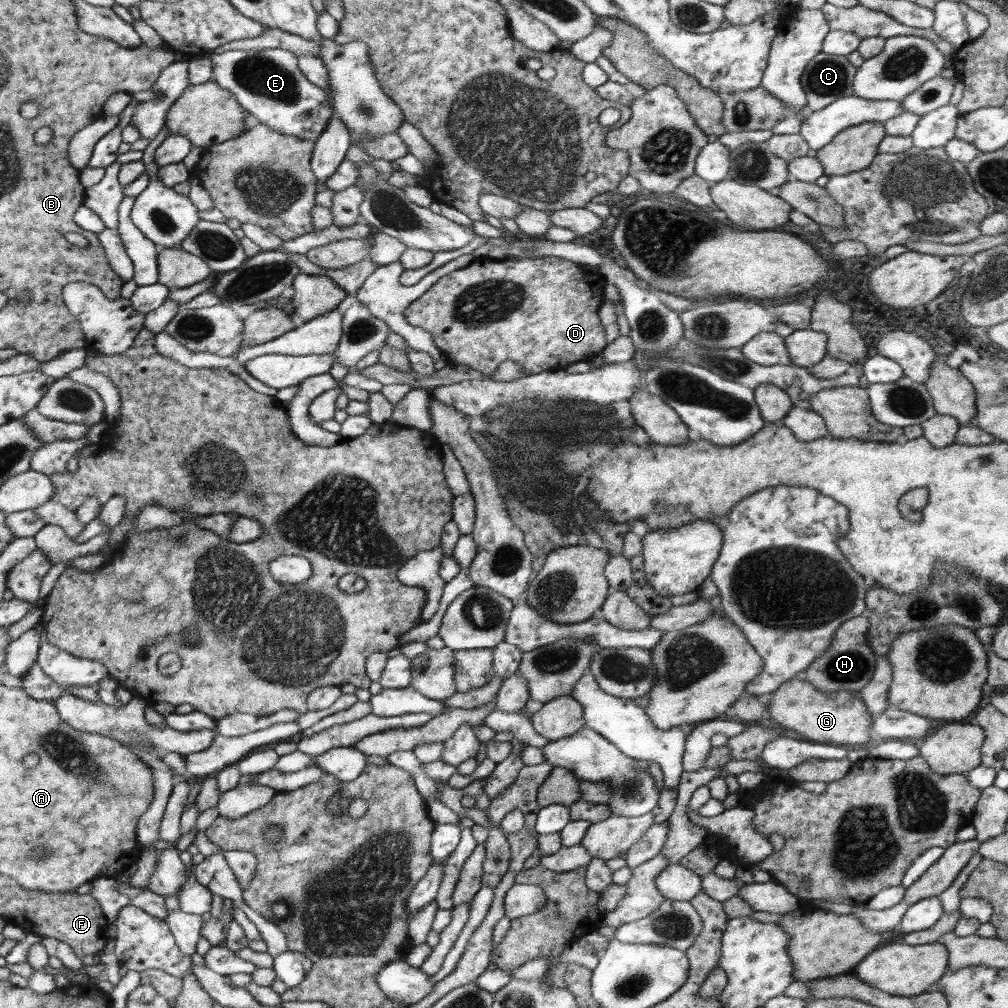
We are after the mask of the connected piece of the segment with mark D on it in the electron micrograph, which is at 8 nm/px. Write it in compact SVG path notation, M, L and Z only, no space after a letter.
M544 256L534 260L490 259L476 257L465 268L440 278L428 292L412 302L404 312L406 321L431 334L434 345L449 363L463 365L494 376L506 360L518 362L526 374L562 370L572 362L586 360L586 354L600 353L607 346L599 309L605 302L604 276L601 271L585 270L577 262Z

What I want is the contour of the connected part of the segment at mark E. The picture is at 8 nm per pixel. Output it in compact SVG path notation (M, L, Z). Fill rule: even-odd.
M227 50L222 54L213 54L209 60L213 81L220 88L232 92L244 111L252 113L258 122L268 125L270 129L315 141L328 128L328 122L335 114L326 91L304 76L297 66L297 56L289 50Z

